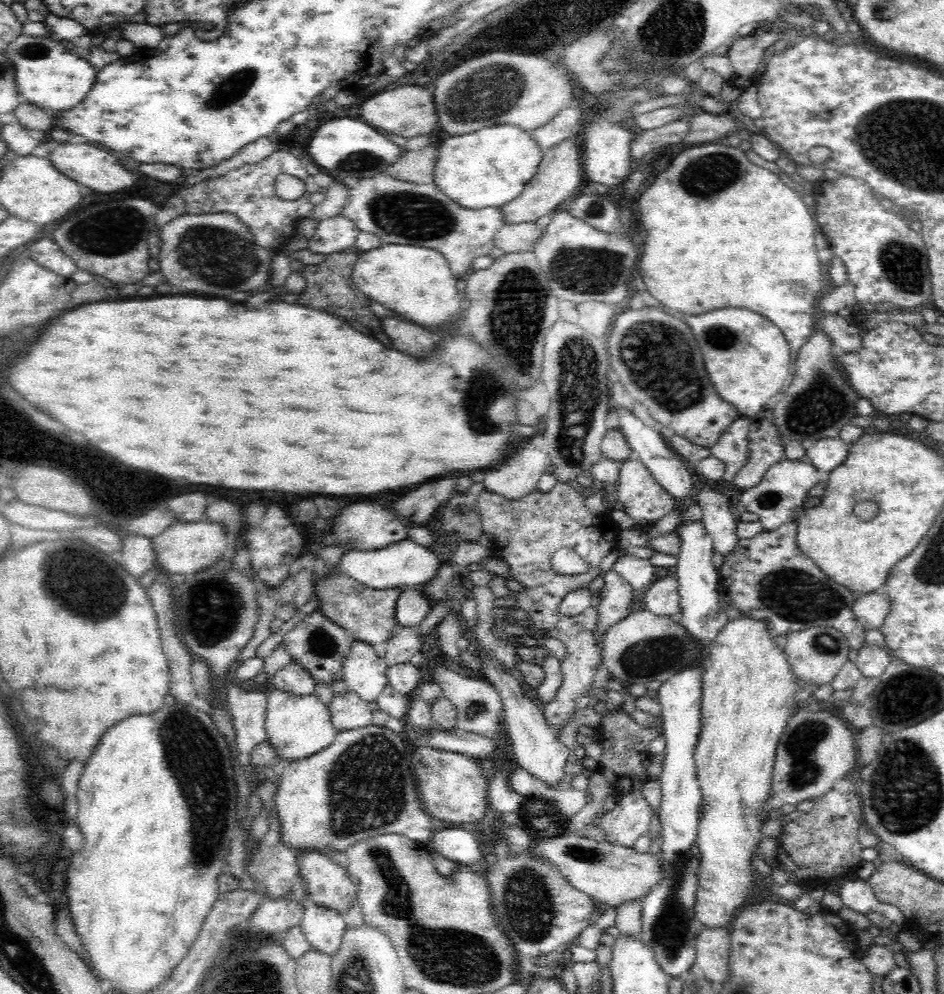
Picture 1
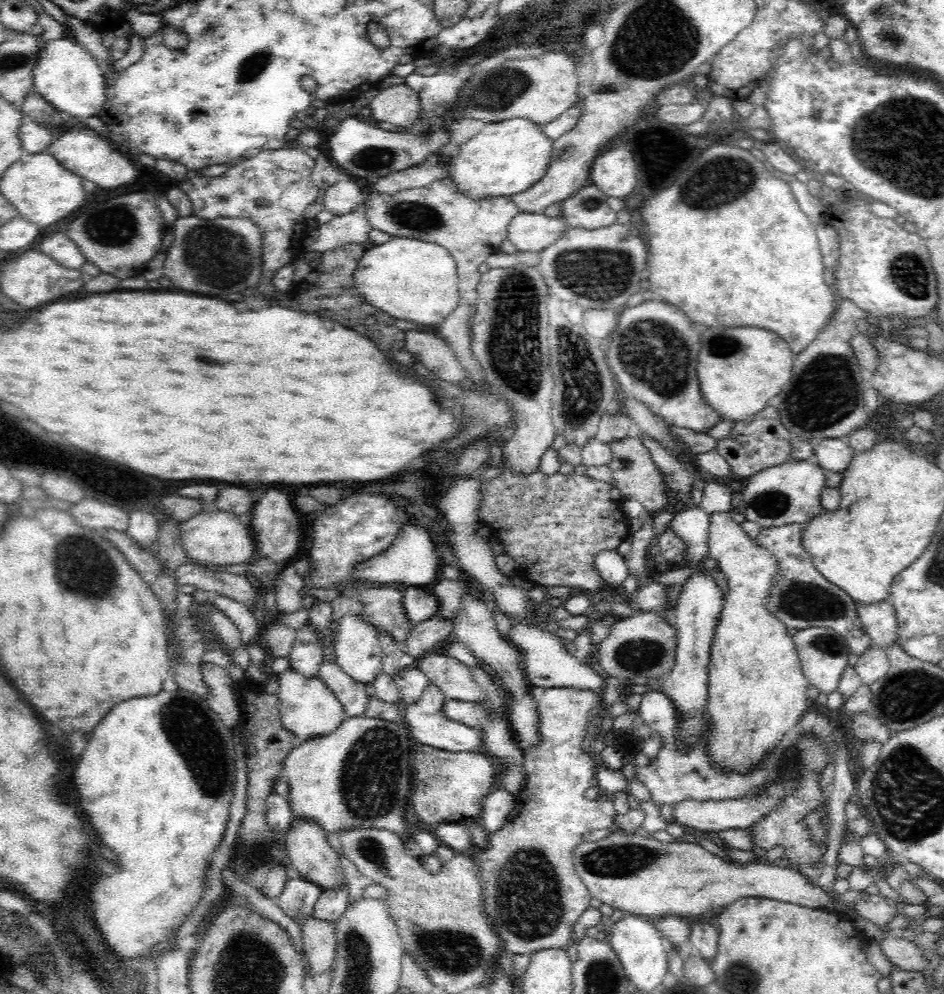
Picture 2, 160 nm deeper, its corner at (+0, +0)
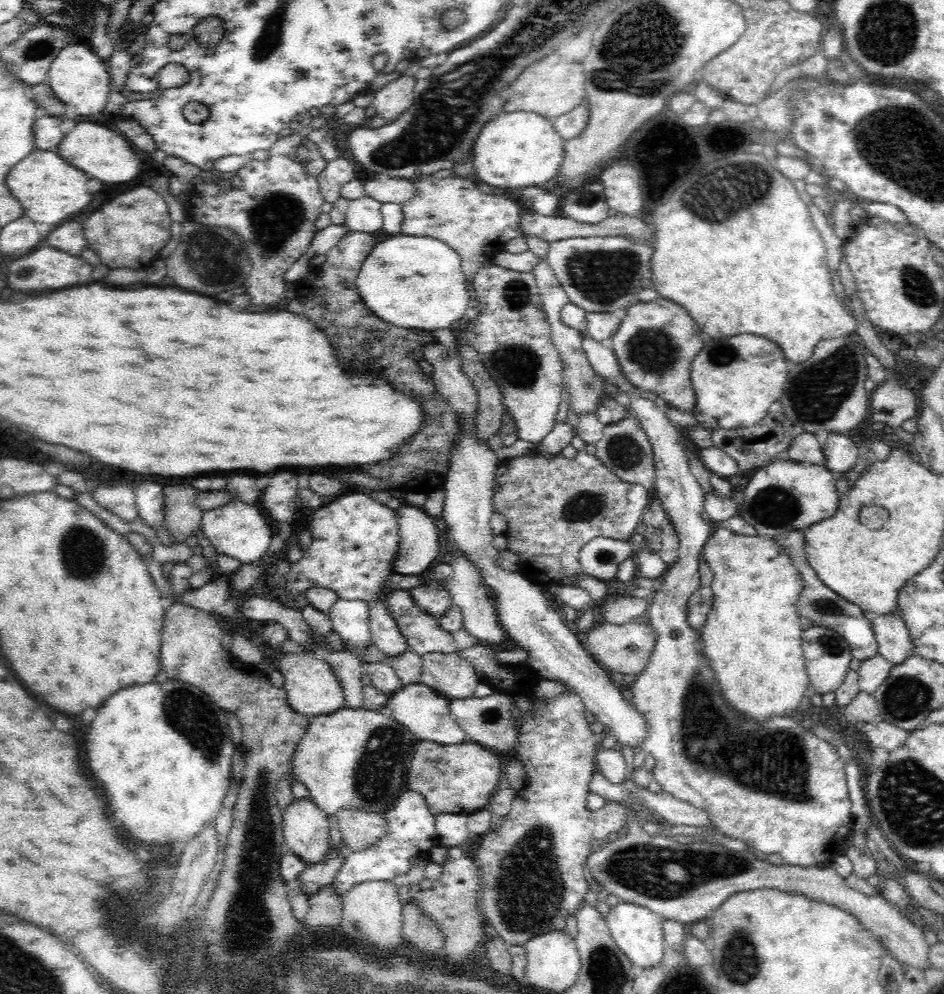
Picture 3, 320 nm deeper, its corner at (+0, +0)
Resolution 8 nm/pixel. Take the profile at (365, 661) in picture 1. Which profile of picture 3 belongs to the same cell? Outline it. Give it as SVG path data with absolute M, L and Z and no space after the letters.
M339 599L328 615L333 631L340 635L343 645L363 662L363 652L373 643L370 633L369 606L360 600Z

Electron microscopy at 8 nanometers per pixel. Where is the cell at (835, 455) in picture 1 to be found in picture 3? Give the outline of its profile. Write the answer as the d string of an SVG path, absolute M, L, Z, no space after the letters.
M831 433L823 445L824 464L828 470L843 474L852 470L858 460L858 446L844 433Z

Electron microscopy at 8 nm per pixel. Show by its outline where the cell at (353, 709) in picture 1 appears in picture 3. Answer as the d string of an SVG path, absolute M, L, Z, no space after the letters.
M334 651L325 653L326 661L330 663L330 667L332 667L332 671L338 675L338 679L340 679L340 683L343 686L343 692L345 695L346 706L353 709L363 708L363 700L364 696L362 692L365 688L364 684L362 684L362 661L360 661L360 657L356 657L356 655L352 655L350 651Z

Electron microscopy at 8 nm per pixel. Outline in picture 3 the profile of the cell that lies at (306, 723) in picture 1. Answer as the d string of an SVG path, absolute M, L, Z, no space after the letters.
M301 648L296 653L282 653L278 662L278 668L280 668L278 670L286 680L284 688L287 691L288 703L294 711L308 718L333 713L335 710L346 707L342 683L324 657L325 653L316 654L310 649Z

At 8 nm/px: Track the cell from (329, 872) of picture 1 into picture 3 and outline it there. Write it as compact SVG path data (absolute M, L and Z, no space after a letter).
M311 798L295 799L283 813L285 848L307 865L318 864L331 849L328 815Z

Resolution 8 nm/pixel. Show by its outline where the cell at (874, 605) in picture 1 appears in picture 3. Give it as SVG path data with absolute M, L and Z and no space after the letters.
M894 614L877 617L872 621L872 628L879 654L892 666L902 664L908 660L908 656L915 654L910 631L900 616Z

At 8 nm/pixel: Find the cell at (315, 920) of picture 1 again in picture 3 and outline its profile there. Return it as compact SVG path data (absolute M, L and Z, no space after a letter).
M414 790L402 791L382 817L387 820L386 838L382 838L377 845L370 845L367 849L346 853L342 868L338 870L332 884L340 898L356 883L390 880L395 876L408 874L412 860L428 859L430 850L440 844L436 833L435 816L428 809L426 799Z

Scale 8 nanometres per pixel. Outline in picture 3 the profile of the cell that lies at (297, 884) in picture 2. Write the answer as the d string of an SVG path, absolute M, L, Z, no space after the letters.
M342 841L339 848L331 847L318 864L307 865L299 876L303 893L313 895L323 886L333 884L334 878L338 874L338 870L342 868L346 857L344 850L348 850L348 848L345 848L345 843Z

